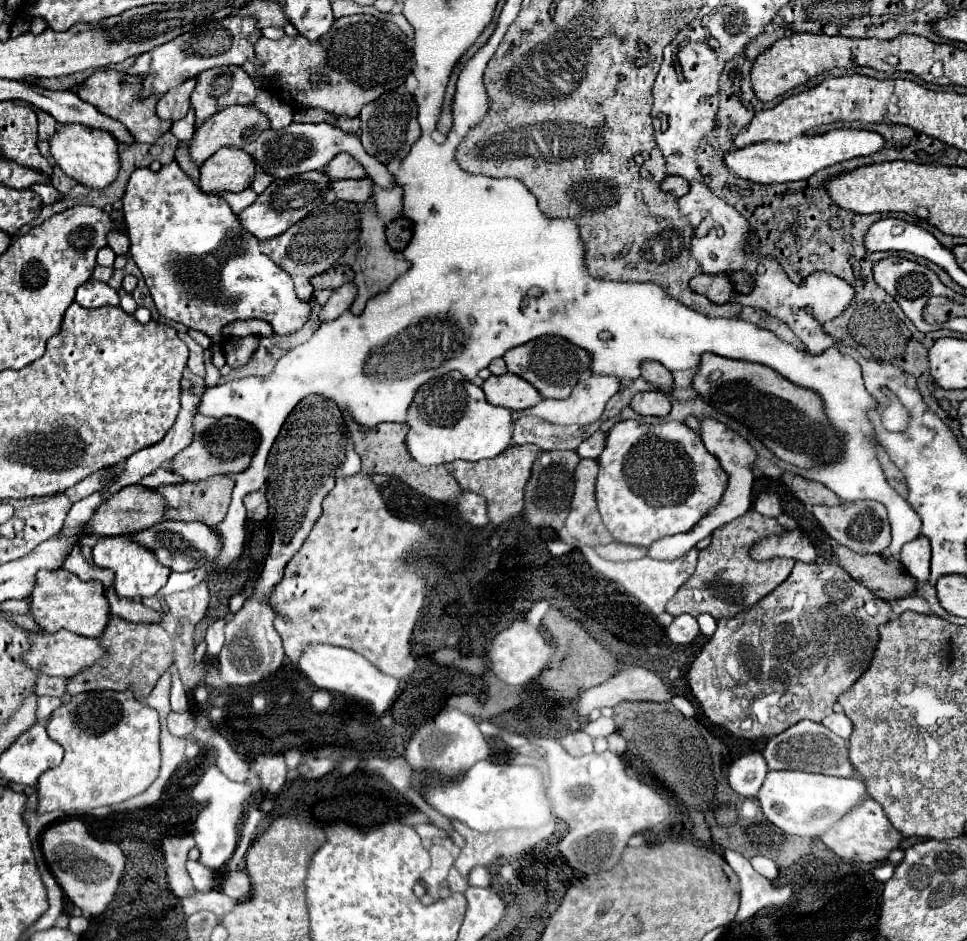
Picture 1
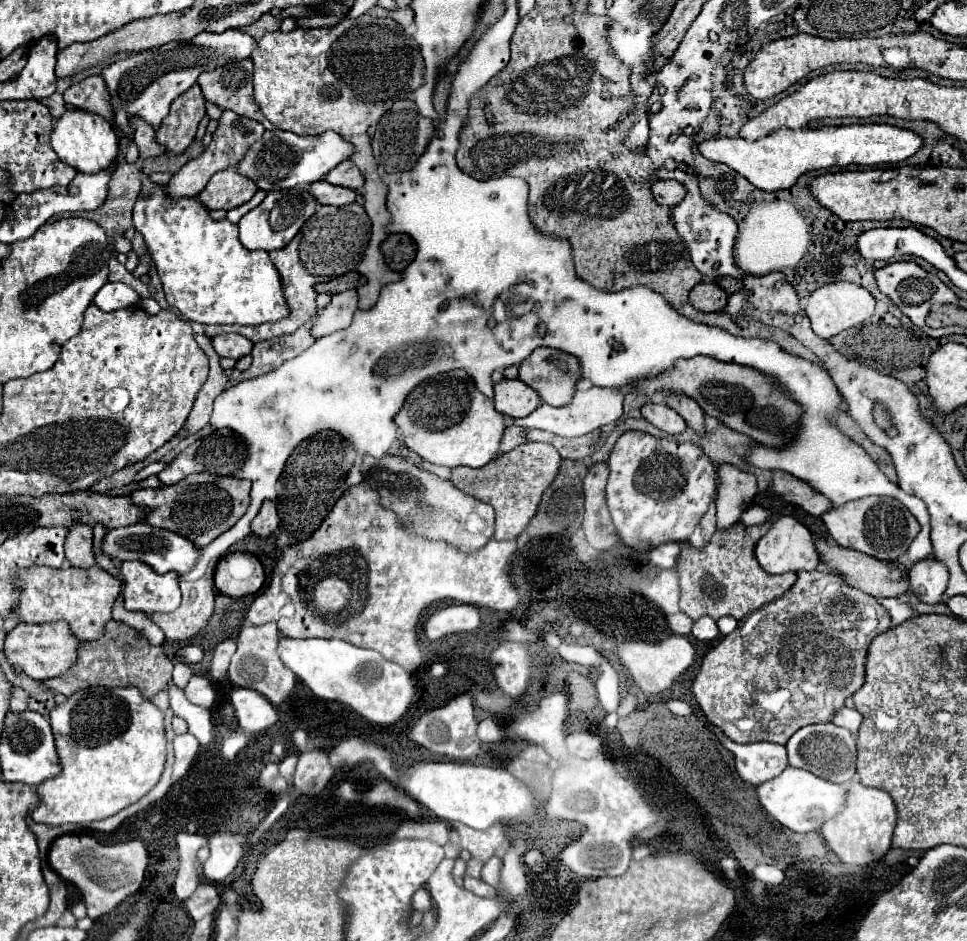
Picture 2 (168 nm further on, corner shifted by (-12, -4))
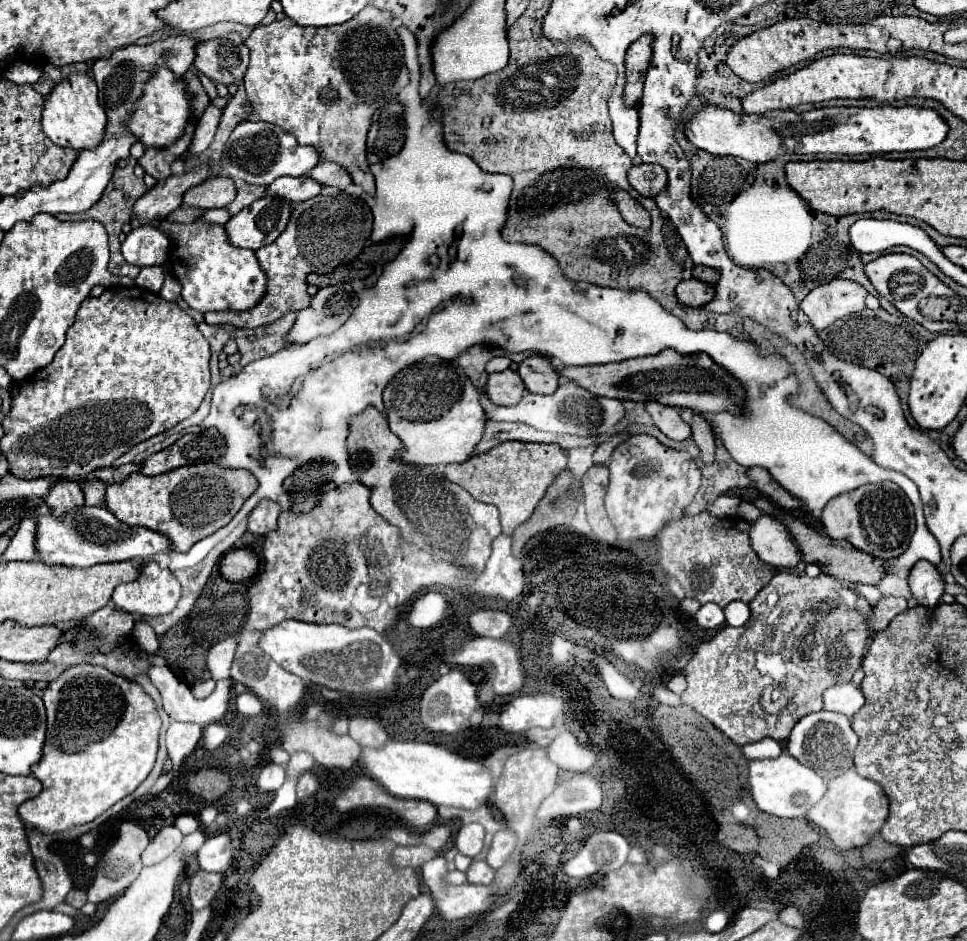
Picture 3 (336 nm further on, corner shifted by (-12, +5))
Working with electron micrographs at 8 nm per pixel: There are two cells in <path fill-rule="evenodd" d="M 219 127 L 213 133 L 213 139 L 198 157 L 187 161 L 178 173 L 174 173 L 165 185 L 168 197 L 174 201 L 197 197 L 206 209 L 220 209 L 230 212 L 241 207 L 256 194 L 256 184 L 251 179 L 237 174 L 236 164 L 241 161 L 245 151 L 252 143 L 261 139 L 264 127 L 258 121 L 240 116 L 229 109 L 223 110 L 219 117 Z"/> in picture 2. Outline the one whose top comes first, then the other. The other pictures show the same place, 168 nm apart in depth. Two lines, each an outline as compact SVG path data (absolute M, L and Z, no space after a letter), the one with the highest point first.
M229 109L223 110L219 121L219 127L213 133L212 142L208 147L205 147L205 151L198 157L187 161L187 163L179 169L178 173L172 175L170 181L168 181L168 185L164 186L170 199L177 201L183 198L197 197L215 173L224 171L227 168L235 168L236 164L244 157L245 151L250 148L252 143L261 139L265 130L258 121L240 116Z
M227 168L215 173L197 198L206 209L230 212L250 201L256 191L256 184L251 179L237 174L236 168Z

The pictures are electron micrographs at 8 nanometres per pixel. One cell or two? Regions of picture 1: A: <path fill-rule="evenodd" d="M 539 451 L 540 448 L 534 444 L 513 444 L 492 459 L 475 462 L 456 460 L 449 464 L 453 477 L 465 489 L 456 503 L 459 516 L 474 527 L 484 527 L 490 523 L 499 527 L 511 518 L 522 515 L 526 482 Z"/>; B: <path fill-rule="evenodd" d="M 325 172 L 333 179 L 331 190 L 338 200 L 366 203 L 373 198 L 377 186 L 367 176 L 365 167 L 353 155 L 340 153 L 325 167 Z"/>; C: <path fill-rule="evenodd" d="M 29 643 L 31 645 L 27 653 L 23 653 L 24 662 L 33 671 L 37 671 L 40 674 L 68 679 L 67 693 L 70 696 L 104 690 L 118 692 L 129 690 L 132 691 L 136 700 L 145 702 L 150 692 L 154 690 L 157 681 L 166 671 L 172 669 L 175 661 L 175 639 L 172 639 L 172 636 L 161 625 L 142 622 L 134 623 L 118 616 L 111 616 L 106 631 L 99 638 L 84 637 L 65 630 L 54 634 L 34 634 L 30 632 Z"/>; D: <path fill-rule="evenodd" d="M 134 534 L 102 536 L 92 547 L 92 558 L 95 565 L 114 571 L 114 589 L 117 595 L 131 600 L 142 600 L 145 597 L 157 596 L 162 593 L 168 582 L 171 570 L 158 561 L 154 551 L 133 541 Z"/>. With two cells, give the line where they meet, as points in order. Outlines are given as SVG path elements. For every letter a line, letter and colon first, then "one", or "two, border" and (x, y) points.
A: two, border (465, 491), (477, 492), (485, 499), (490, 522)
B: two, border (366, 176), (358, 179), (350, 178), (333, 181)
C: two, border (99, 638), (99, 642), (106, 651), (103, 657), (69, 680)
D: one

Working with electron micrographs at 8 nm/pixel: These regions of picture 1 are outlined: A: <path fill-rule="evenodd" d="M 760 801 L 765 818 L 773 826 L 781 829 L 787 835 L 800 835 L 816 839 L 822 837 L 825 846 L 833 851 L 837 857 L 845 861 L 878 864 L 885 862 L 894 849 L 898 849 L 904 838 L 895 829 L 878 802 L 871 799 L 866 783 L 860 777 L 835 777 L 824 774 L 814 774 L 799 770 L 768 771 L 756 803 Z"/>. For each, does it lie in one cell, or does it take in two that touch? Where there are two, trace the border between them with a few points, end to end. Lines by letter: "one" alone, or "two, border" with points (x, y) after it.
A: two, border (868, 795), (860, 804), (835, 822), (822, 836)

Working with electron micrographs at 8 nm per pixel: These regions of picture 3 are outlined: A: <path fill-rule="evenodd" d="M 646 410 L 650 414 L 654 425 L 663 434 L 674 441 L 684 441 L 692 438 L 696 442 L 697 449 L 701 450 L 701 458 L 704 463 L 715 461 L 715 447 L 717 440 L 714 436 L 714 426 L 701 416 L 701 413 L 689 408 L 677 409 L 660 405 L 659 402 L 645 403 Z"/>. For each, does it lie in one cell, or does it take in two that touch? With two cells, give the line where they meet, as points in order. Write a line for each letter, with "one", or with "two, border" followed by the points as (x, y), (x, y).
A: two, border (680, 410), (680, 416), (687, 423), (690, 435)

